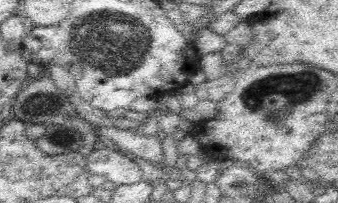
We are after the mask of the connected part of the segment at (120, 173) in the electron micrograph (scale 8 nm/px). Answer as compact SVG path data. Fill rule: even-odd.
M110 148L93 149L86 160L91 174L103 175L115 185L134 184L142 180L140 165Z

